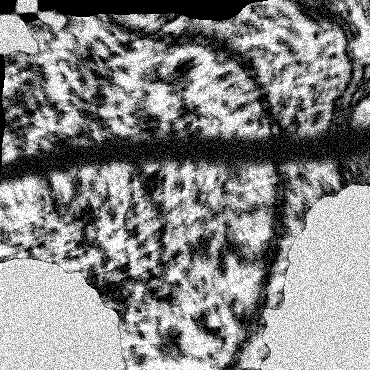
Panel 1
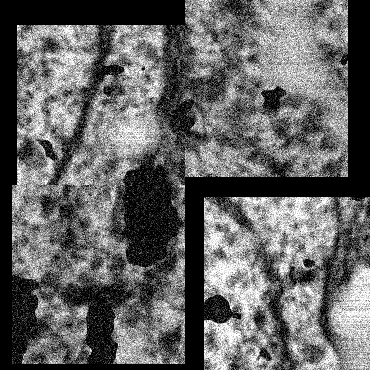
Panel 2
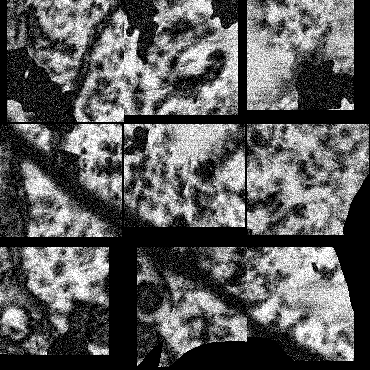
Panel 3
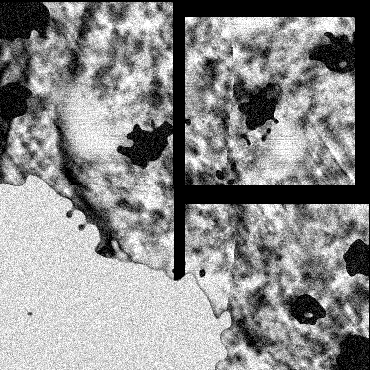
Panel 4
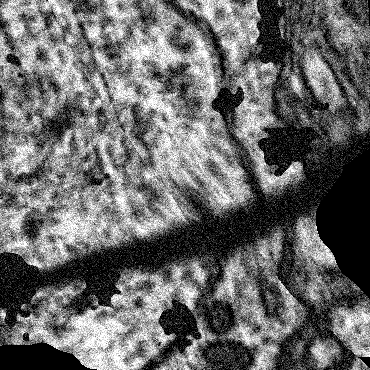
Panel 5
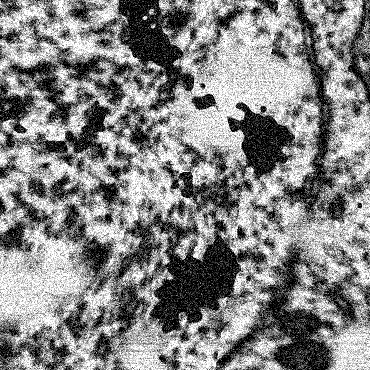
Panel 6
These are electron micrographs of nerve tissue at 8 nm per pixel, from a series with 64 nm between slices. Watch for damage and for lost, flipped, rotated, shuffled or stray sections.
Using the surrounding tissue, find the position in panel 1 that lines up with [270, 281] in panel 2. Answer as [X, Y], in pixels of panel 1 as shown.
[274, 126]

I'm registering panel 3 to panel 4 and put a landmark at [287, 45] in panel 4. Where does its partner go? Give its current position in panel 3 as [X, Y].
[284, 44]

